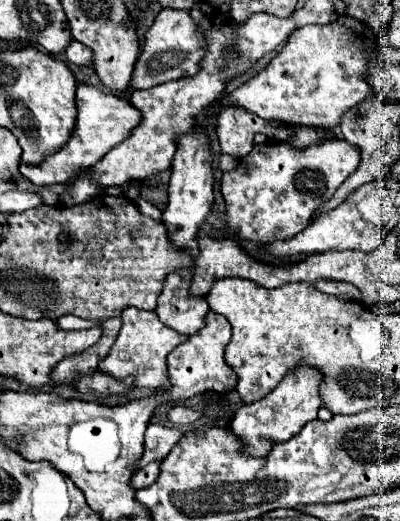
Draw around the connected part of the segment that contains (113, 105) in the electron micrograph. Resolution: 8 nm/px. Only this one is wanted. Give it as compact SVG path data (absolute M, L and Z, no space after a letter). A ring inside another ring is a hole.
M78 84L76 106L78 106L78 118L76 118L76 128L70 142L64 148L60 148L60 152L56 152L54 156L48 156L40 166L28 166L20 162L20 172L34 184L46 186L46 184L66 182L74 178L80 168L94 166L116 144L126 140L132 134L132 130L142 122L142 112L136 106L132 106L132 102L128 102L126 98L118 98L114 94L106 94L86 84Z

